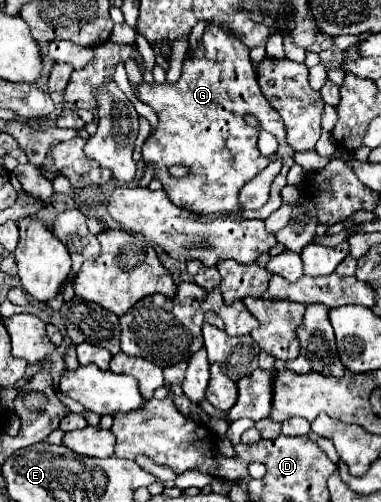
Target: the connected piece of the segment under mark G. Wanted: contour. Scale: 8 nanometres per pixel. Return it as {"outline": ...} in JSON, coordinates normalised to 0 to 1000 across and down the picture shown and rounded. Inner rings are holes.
{"outline":[[[543,50],[507,114],[480,125],[475,157],[459,169],[370,165],[360,173],[360,193],[396,209],[417,233],[412,261],[375,289],[375,317],[407,329],[407,353],[428,365],[428,376],[459,408],[538,428],[633,420],[622,400],[633,373],[727,317],[743,321],[743,349],[722,353],[706,400],[685,416],[633,420],[633,428],[648,436],[701,436],[743,404],[732,380],[753,365],[748,353],[769,329],[769,301],[748,285],[748,249],[706,201],[696,201],[664,141],[654,98],[612,62],[580,50]],[[643,229],[669,229],[680,253],[648,249]],[[680,257],[727,273],[732,297],[717,313],[685,313],[675,297]],[[449,329],[491,329],[501,349],[475,357],[449,353],[438,349]]]}

